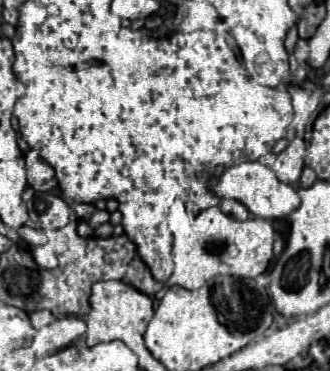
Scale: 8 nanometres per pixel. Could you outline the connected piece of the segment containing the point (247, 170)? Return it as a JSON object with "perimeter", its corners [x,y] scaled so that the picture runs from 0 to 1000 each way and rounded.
{"perimeter":[[[736,437],[736,442],[718,442],[718,447],[682,453],[670,485],[645,501],[645,518],[658,523],[664,539],[670,534],[706,534],[706,539],[742,550],[748,566],[767,582],[809,588],[809,593],[870,588],[882,571],[900,566],[900,555],[912,544],[906,523],[900,523],[900,507],[839,485],[833,464],[791,437]]]}

